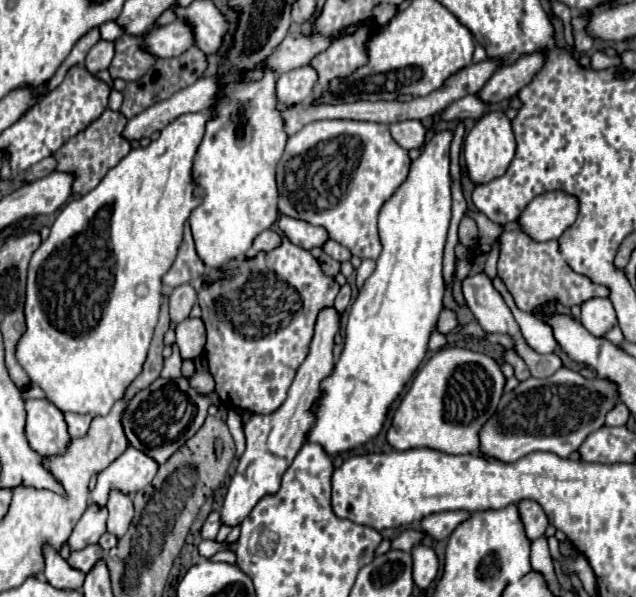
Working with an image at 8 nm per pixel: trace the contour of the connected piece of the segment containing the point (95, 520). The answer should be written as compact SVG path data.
M90 504L80 522L74 526L70 540L100 540L100 536L106 532L106 518L108 518L106 508Z

